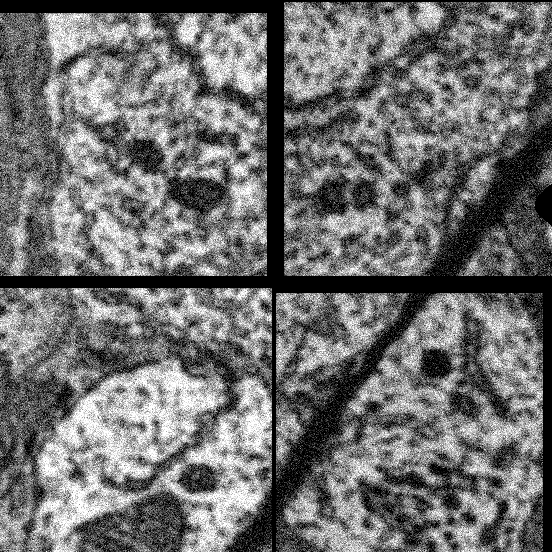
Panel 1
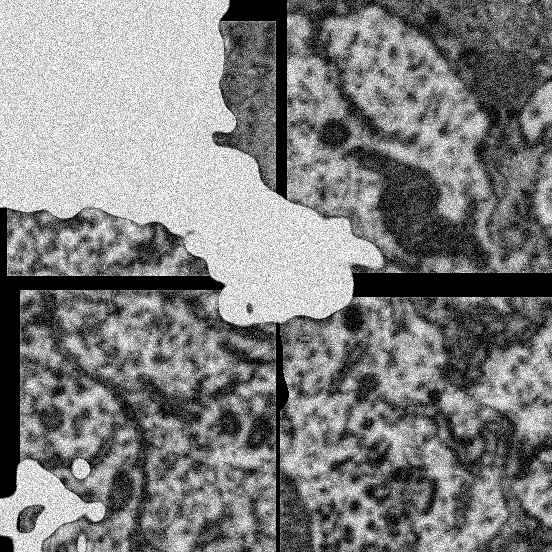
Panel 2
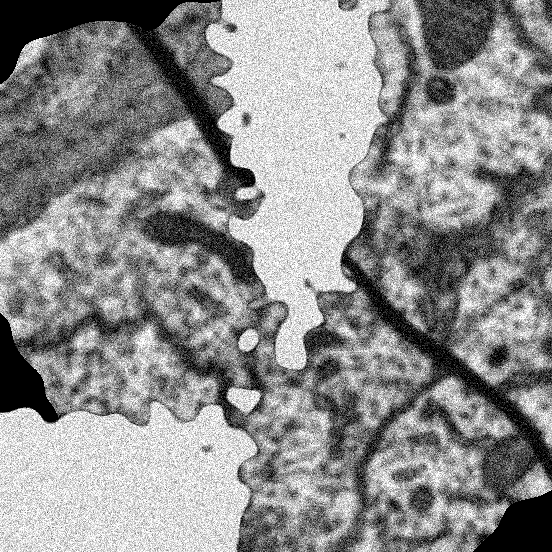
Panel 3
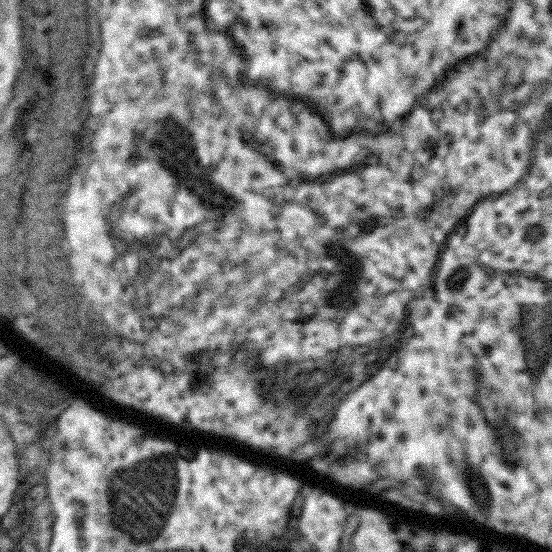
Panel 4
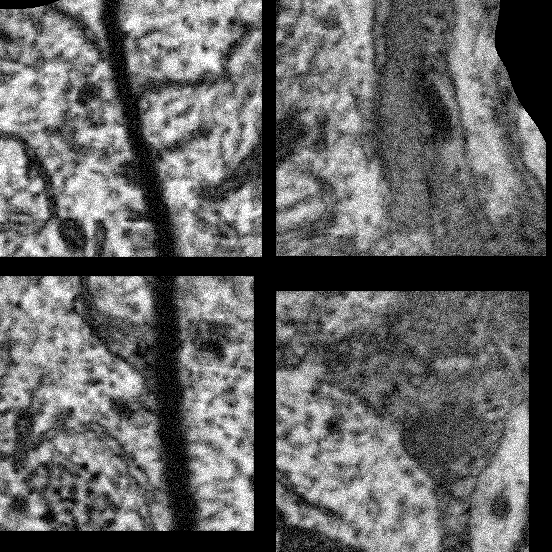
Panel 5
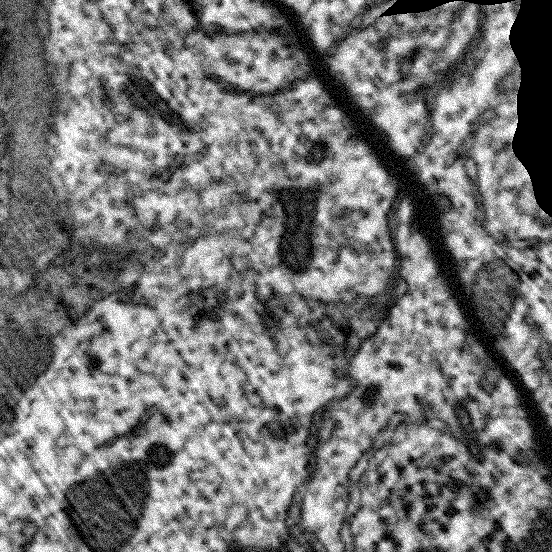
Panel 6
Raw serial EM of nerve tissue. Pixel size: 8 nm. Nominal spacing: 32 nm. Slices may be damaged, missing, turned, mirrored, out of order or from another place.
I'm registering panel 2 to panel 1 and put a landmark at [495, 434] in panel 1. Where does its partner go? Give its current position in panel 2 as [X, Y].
[341, 413]

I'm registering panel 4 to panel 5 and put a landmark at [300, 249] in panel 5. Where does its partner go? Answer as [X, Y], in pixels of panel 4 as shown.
[177, 272]

